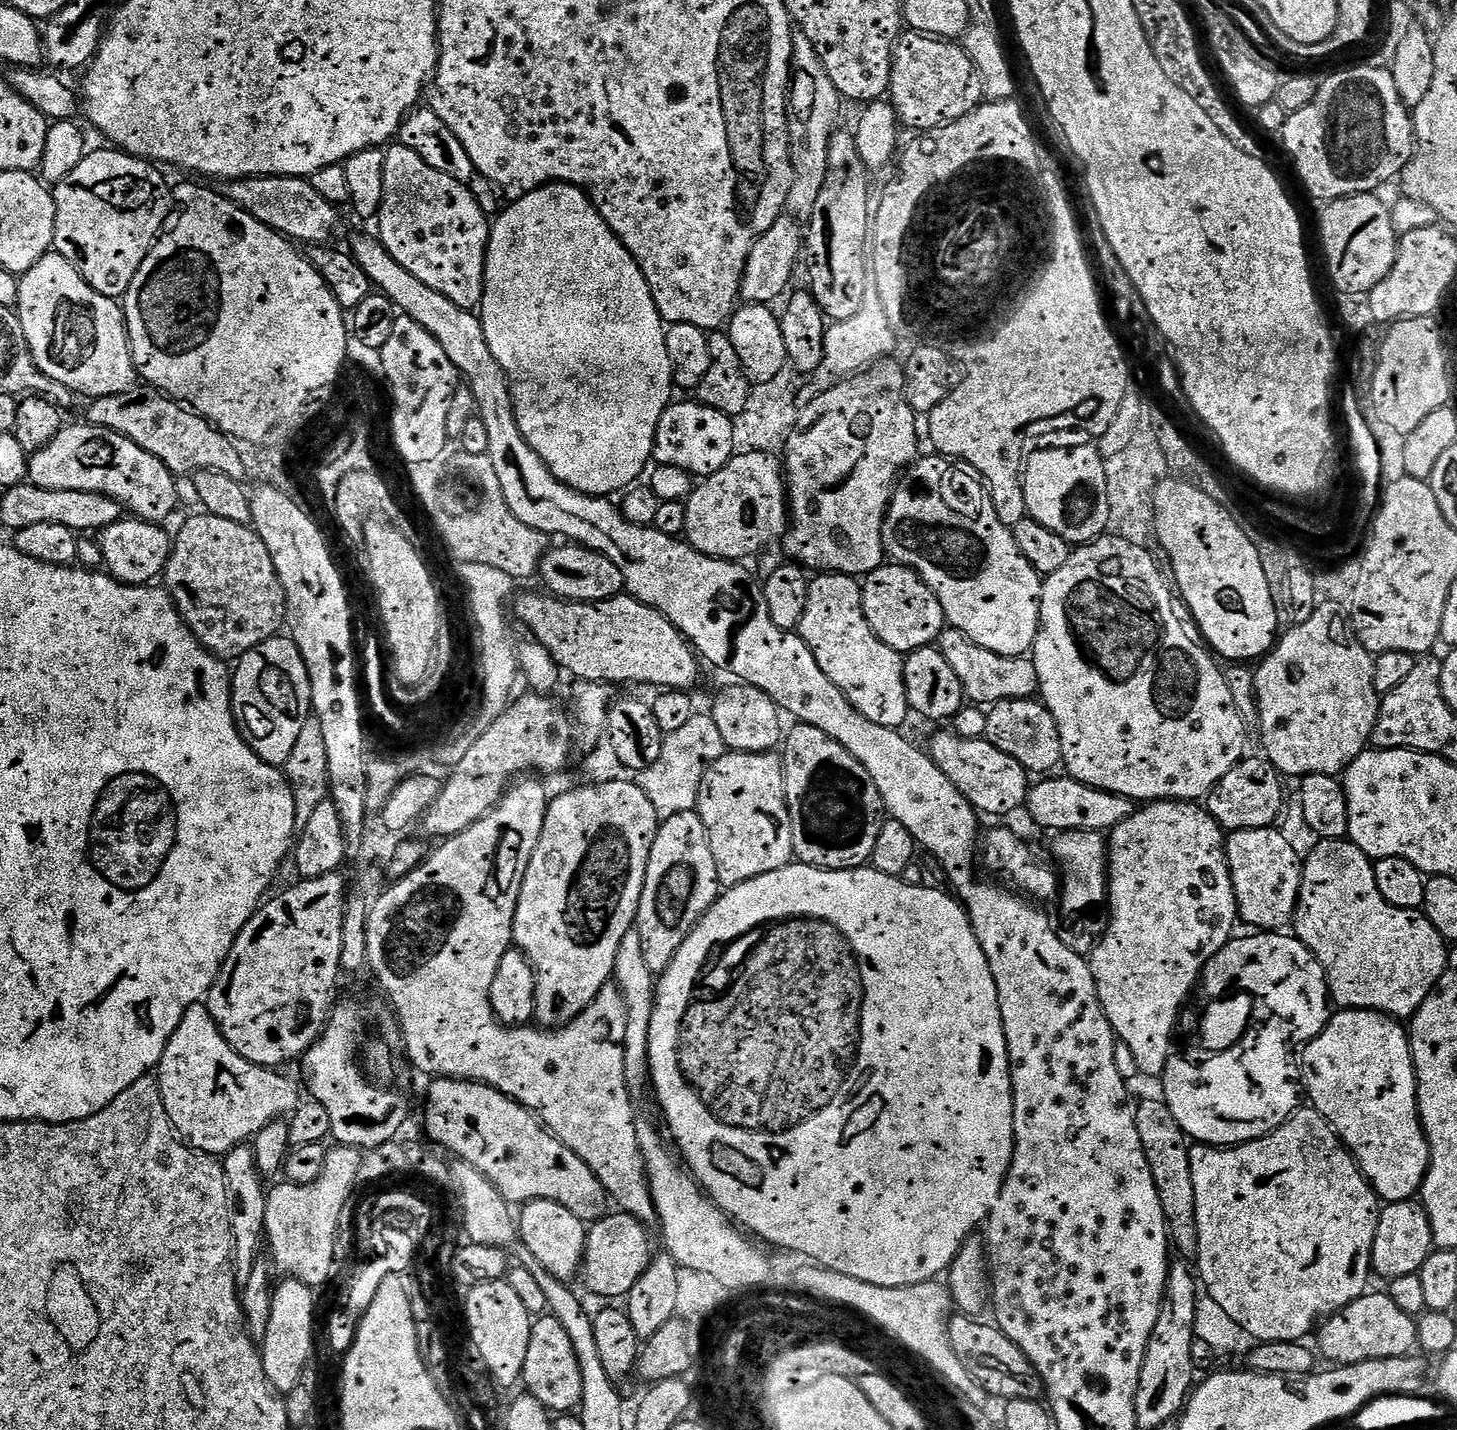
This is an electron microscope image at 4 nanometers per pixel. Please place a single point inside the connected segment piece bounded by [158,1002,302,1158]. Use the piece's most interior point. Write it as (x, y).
(218, 1100)

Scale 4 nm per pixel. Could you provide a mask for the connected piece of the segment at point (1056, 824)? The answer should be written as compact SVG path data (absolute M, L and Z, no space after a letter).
M1040 778L1028 790L1026 813L1040 828L1053 828L1056 834L1061 832L1102 832L1111 833L1134 811L1133 801L1125 796L1115 796L1097 788L1086 786L1071 778L1052 780L1056 778Z

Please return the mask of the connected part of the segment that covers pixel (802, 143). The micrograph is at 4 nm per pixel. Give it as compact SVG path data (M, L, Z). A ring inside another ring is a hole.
M795 31L792 35L791 78L788 91L790 158L795 178L794 186L790 186L787 211L793 217L807 218L812 215L814 202L818 202L818 194L826 183L829 142L837 127L840 104L842 105L842 98L834 88L834 82L830 81L813 43L801 32Z

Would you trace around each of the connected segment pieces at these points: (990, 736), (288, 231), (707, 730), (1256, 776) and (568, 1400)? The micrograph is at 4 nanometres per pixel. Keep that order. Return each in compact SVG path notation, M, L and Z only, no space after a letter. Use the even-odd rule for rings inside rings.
M1039 699L1031 700L1003 700L997 704L991 705L987 709L988 717L986 718L986 738L1002 754L1010 754L1014 762L1022 765L1029 774L1052 774L1055 768L1059 769L1062 764L1062 742L1058 738L1058 722L1054 722L1054 714Z
M251 176L248 179L223 181L218 188L221 196L246 210L263 225L270 226L290 240L311 245L329 243L338 226L339 209L327 202L311 181L299 176Z
M708 714L694 715L690 722L685 722L679 730L665 735L658 762L654 762L654 766L650 766L638 776L640 788L646 794L646 798L654 802L654 810L660 821L674 818L674 814L695 809L698 790L702 786L706 770L711 764L718 762L718 758L722 758L725 751L722 735Z
M1259 759L1241 760L1206 797L1208 813L1229 833L1271 828L1280 812L1285 811L1286 797L1284 798L1284 788L1280 785L1281 773L1277 772L1276 767L1269 764L1267 759Z
M545 1314L533 1323L530 1334L530 1350L526 1350L526 1366L522 1384L527 1395L538 1398L542 1406L552 1414L568 1414L579 1409L582 1398L582 1370L578 1370L578 1358L562 1322Z

